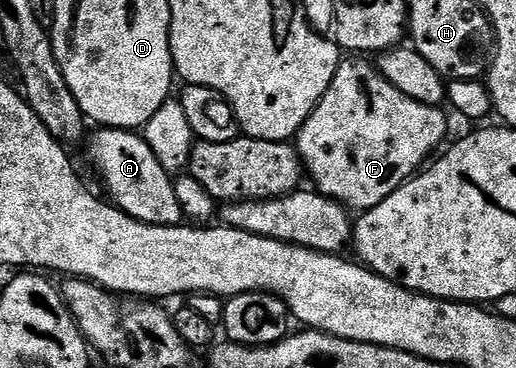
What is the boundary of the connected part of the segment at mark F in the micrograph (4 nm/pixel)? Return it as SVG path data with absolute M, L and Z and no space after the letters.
M343 60L339 64L336 75L328 87L328 91L324 91L320 103L314 108L312 115L308 115L308 119L302 124L302 130L300 130L296 138L298 157L302 161L303 170L308 174L309 180L310 177L314 180L313 188L317 192L323 193L326 197L331 197L333 201L338 201L351 211L365 211L376 207L380 203L384 203L384 199L388 199L388 195L392 195L392 191L399 189L404 182L409 181L411 177L415 176L431 160L430 152L446 137L446 117L441 113L442 111L439 106L425 105L416 99L408 99L408 95L396 91L396 87L392 87L392 83L385 81L382 74L378 72L371 62L369 65L366 61Z

